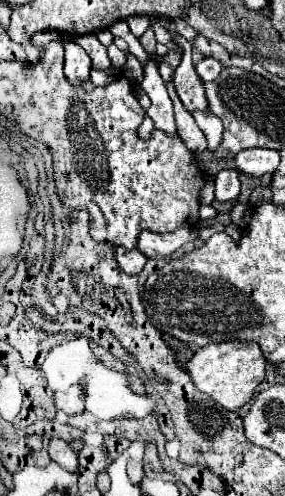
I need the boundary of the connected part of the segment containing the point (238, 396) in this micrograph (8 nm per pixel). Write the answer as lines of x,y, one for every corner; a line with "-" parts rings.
219,342
199,348
191,360
187,362
187,372
195,384
195,388
207,396
211,396
225,410
239,410
253,398
255,388
265,378
267,360
255,342

